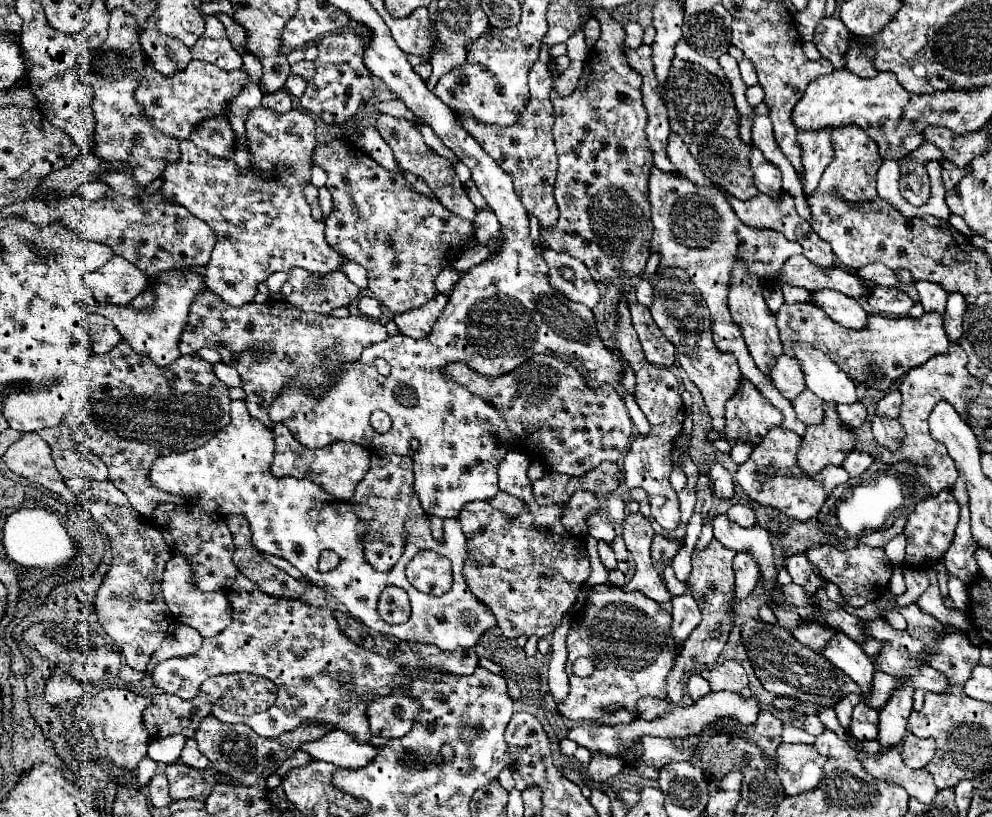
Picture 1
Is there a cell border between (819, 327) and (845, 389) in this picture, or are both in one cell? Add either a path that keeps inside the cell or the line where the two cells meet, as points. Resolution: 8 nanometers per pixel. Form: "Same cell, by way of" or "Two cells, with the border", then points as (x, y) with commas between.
Two cells, with the border (791, 353), (790, 346), (792, 346), (792, 342), (810, 343), (826, 356), (829, 356), (849, 376), (849, 379), (852, 379), (857, 385)

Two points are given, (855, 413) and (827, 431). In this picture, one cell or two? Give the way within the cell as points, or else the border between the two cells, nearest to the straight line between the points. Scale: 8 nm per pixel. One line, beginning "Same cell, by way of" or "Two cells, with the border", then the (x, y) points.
Two cells, with the border (838, 404), (838, 418), (840, 418), (840, 420), (844, 423), (844, 426), (850, 427), (853, 430)

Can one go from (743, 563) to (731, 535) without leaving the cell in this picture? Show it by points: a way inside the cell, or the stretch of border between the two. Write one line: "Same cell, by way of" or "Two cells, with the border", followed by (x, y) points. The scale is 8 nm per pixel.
Two cells, with the border (736, 552), (748, 551), (751, 555), (753, 555), (754, 560), (758, 563), (758, 568), (762, 573), (762, 576)

